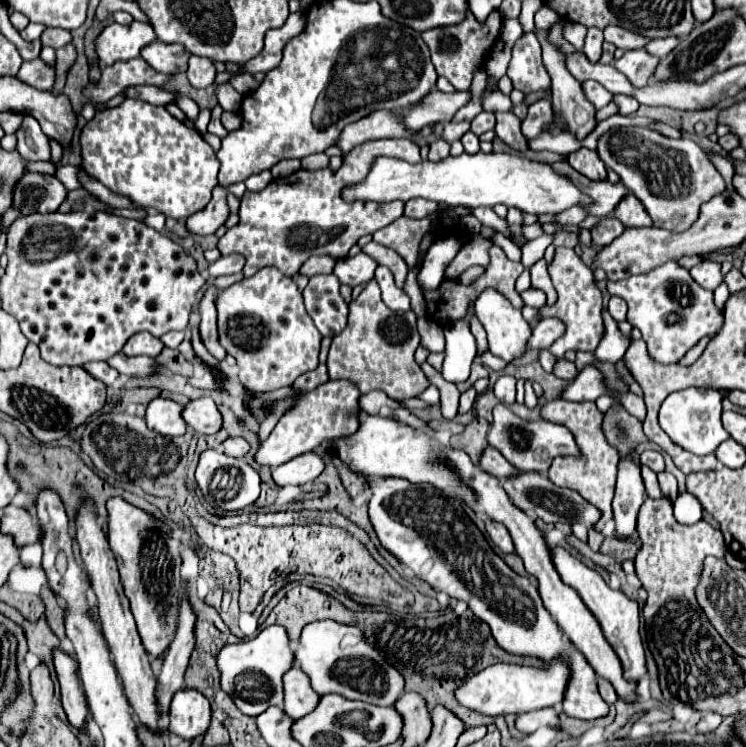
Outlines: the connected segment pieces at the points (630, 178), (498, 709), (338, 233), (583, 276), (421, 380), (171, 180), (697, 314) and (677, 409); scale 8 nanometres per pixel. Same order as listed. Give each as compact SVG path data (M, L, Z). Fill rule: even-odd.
M611 127L599 137L597 153L605 167L613 169L629 193L645 205L653 225L673 233L689 229L699 217L699 207L725 191L723 177L691 139L669 139L647 127Z
M559 661L557 665L553 665L549 669L497 663L497 665L489 665L487 669L475 673L475 675L467 675L453 693L455 693L455 699L463 707L467 707L471 711L479 711L483 715L491 715L491 717L509 715L509 713L521 715L527 711L535 711L535 709L543 709L543 707L561 703L567 679L569 679L569 669L563 661Z
M379 139L367 141L347 153L341 169L319 169L319 171L297 171L285 179L273 179L263 191L247 191L239 207L239 223L219 239L217 249L221 255L239 253L245 257L243 275L251 277L261 267L277 267L283 275L293 277L299 267L311 255L329 255L333 259L347 257L349 249L363 235L389 225L403 215L401 201L393 203L373 203L373 201L355 201L345 203L341 199L341 189L349 183L357 183L369 171L369 165L375 157L389 155L399 157L409 163L419 163L419 147L407 139Z
M559 247L555 253L555 259L549 267L549 275L553 277L553 285L557 289L557 301L553 305L543 305L539 309L539 319L545 317L557 317L565 325L565 333L549 347L549 351L556 357L563 357L565 351L595 351L599 341L605 335L605 325L601 319L601 291L593 283L593 271L577 257L573 249Z
M359 295L349 303L347 327L331 341L327 373L331 381L351 381L363 395L381 389L391 399L415 397L429 385L413 359L417 347L419 333L413 333L413 311L397 315L381 301L381 295Z
M125 99L117 107L99 111L91 121L85 123L79 135L81 145L81 167L109 191L131 199L135 207L155 209L173 219L187 219L201 211L209 199L211 189L217 185L219 161L215 151L203 141L201 133L175 119L165 107L149 105L139 99Z
M667 261L665 265L659 265L657 269L651 269L649 273L643 275L635 275L629 277L625 281L607 281L607 291L611 295L619 295L621 299L627 301L629 311L627 311L627 321L637 327L643 335L643 341L647 343L647 353L653 361L657 363L679 363L685 353L705 335L715 335L721 325L723 325L723 315L717 311L717 307L713 305L713 293L705 291L703 287L699 287L687 269L683 269L677 261Z
M689 387L669 393L659 409L659 425L677 445L695 455L713 453L719 443L729 439L729 433L721 423L721 393L715 389Z

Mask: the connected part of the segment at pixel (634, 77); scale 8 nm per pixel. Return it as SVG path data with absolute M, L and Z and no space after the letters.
M637 49L637 51L625 51L625 55L615 61L615 69L619 73L625 73L625 77L633 81L633 85L645 85L653 75L657 63L659 63L657 57L649 55L645 49Z

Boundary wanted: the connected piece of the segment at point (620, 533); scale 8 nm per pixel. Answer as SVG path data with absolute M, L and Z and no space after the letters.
M631 459L619 461L617 489L613 499L615 535L619 539L627 539L635 533L635 519L643 501L645 501L645 487L639 467L633 465Z

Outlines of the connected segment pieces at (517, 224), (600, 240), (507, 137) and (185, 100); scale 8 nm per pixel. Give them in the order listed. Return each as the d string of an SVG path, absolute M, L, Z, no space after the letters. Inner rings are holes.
M509 209L509 213L507 213L507 221L509 221L511 231L521 239L521 225L523 225L521 211L519 211L519 209Z
M603 217L603 219L591 229L593 245L601 245L601 247L605 247L605 245L609 245L615 237L619 237L623 231L625 231L625 227L621 225L621 221L611 219L611 217L609 217L609 219Z
M513 111L495 113L495 115L497 115L497 125L495 125L497 137L515 151L529 151L527 139L521 133L521 119Z
M177 93L177 101L175 101L175 105L191 119L191 121L195 121L197 119L197 115L199 115L199 107L197 107L197 103L191 99L191 97L187 97L185 93Z

